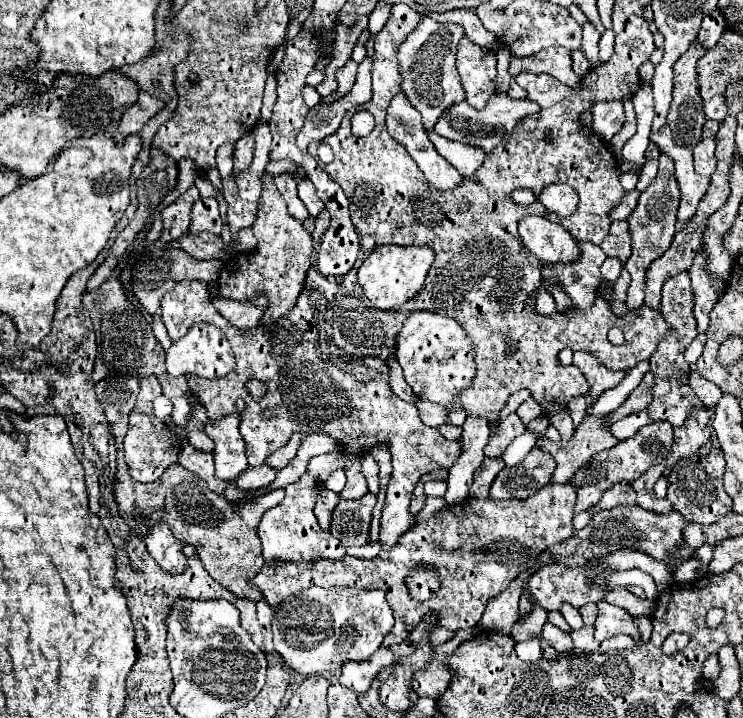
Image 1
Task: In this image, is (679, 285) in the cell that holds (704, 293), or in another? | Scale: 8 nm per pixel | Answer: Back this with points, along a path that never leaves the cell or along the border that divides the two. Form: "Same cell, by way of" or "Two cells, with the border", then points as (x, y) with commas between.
Two cells, with the border (688, 271), (694, 295), (694, 316), (697, 322), (698, 333)

